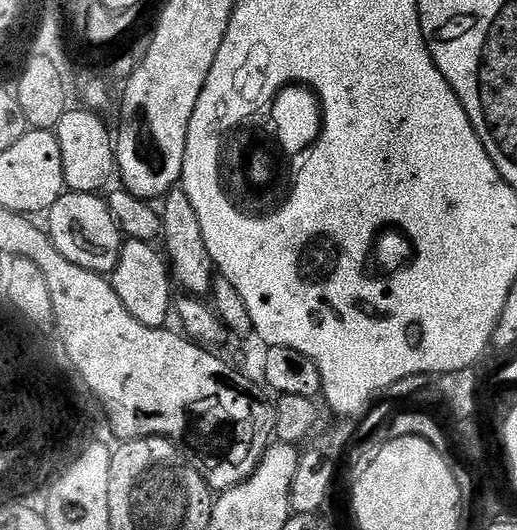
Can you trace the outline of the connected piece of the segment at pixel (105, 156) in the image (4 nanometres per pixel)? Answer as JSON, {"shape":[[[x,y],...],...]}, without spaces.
{"shape":[[[81,107],[82,109],[71,108],[60,119],[58,128],[58,142],[60,143],[60,159],[64,163],[64,179],[66,180],[66,189],[72,193],[96,193],[101,194],[102,188],[109,183],[110,180],[115,180],[116,177],[116,158],[114,155],[114,147],[116,144],[115,138],[112,136],[112,129],[105,125],[98,118],[97,112],[91,111],[89,108]]]}

